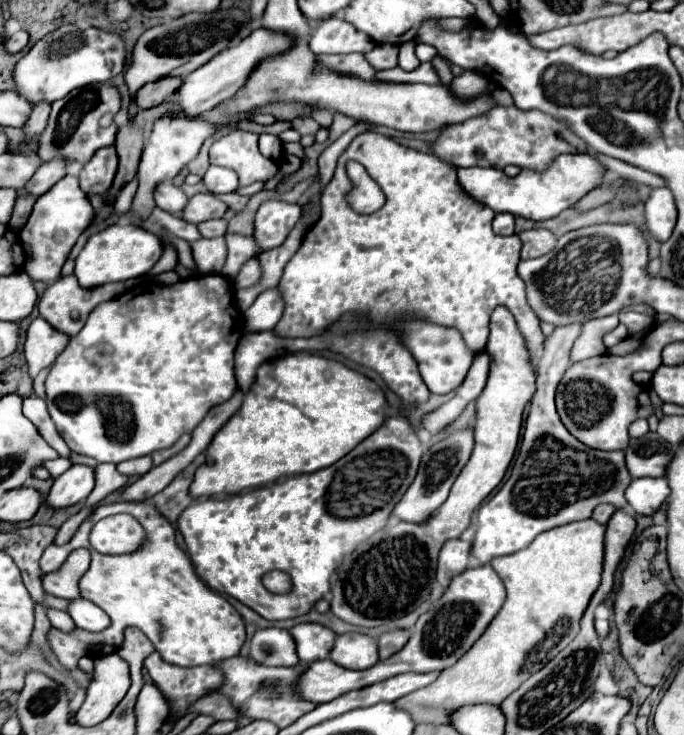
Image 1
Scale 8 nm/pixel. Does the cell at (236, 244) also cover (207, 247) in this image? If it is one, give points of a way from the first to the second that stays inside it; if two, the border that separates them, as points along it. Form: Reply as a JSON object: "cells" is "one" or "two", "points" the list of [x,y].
{"cells":"two","points":[[222,274],[222,270],[226,262],[226,257],[228,255],[225,237]]}

